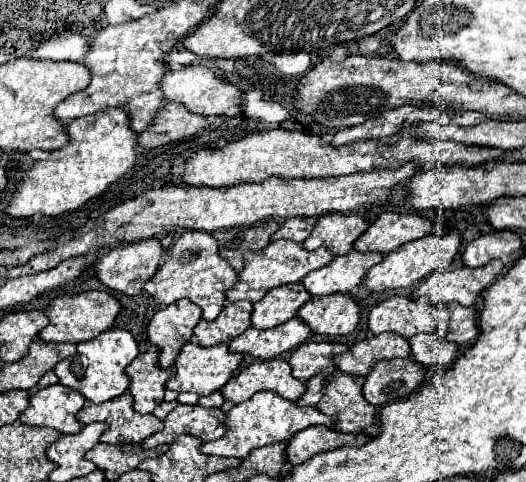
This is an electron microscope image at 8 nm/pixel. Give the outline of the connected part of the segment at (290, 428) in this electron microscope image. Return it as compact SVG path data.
M262 391L262 393L256 393L254 397L250 397L248 401L238 403L232 409L228 409L226 433L212 443L204 443L200 451L204 455L244 459L256 447L264 447L264 445L276 443L276 441L288 441L292 435L296 435L298 431L302 431L310 425L330 425L330 423L334 423L334 417L320 413L314 407L300 407L292 401L286 401L284 397L278 397L278 393Z

